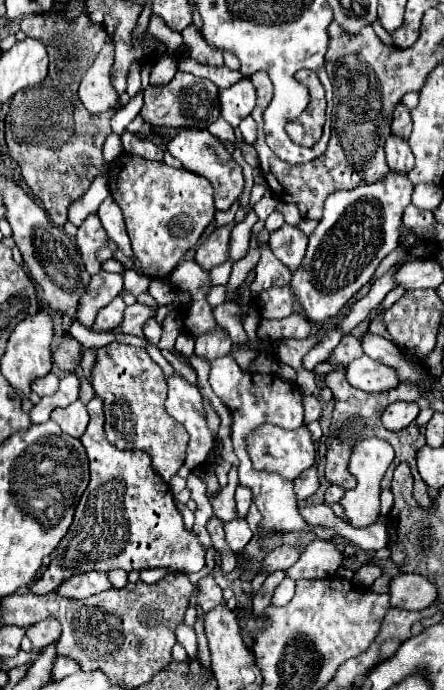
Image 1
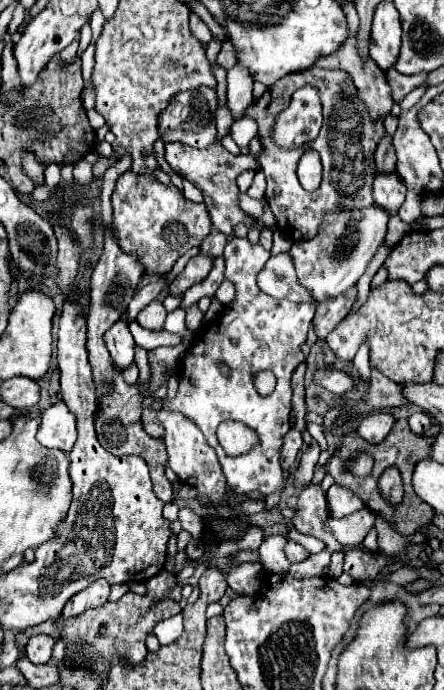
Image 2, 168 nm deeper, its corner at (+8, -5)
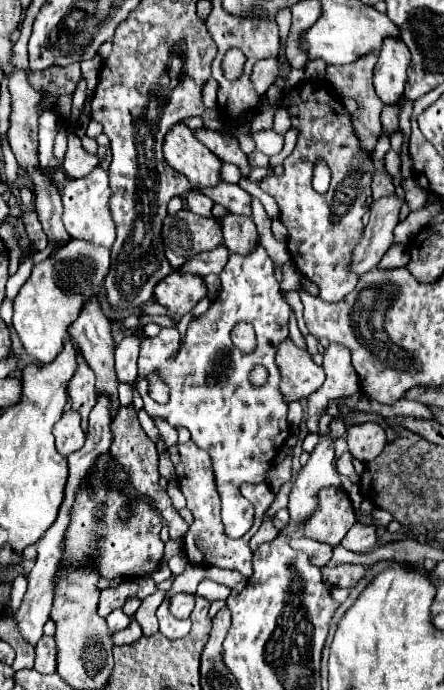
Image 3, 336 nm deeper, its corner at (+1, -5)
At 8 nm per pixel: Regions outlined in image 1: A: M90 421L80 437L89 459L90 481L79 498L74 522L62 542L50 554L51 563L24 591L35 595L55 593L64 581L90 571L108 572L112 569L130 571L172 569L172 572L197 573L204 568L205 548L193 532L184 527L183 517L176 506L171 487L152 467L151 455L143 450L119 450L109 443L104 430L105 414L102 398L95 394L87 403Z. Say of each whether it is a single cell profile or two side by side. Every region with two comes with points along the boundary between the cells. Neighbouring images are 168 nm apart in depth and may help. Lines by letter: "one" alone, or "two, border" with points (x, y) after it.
A: one

